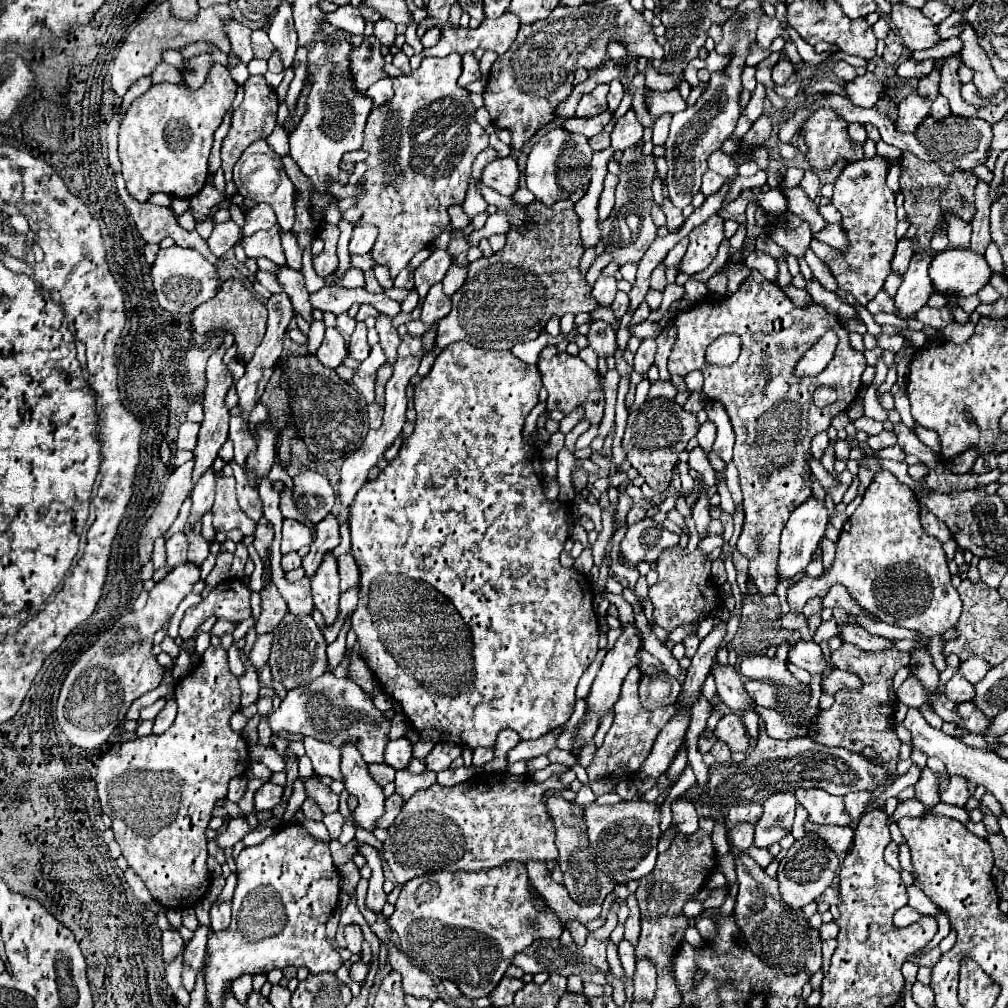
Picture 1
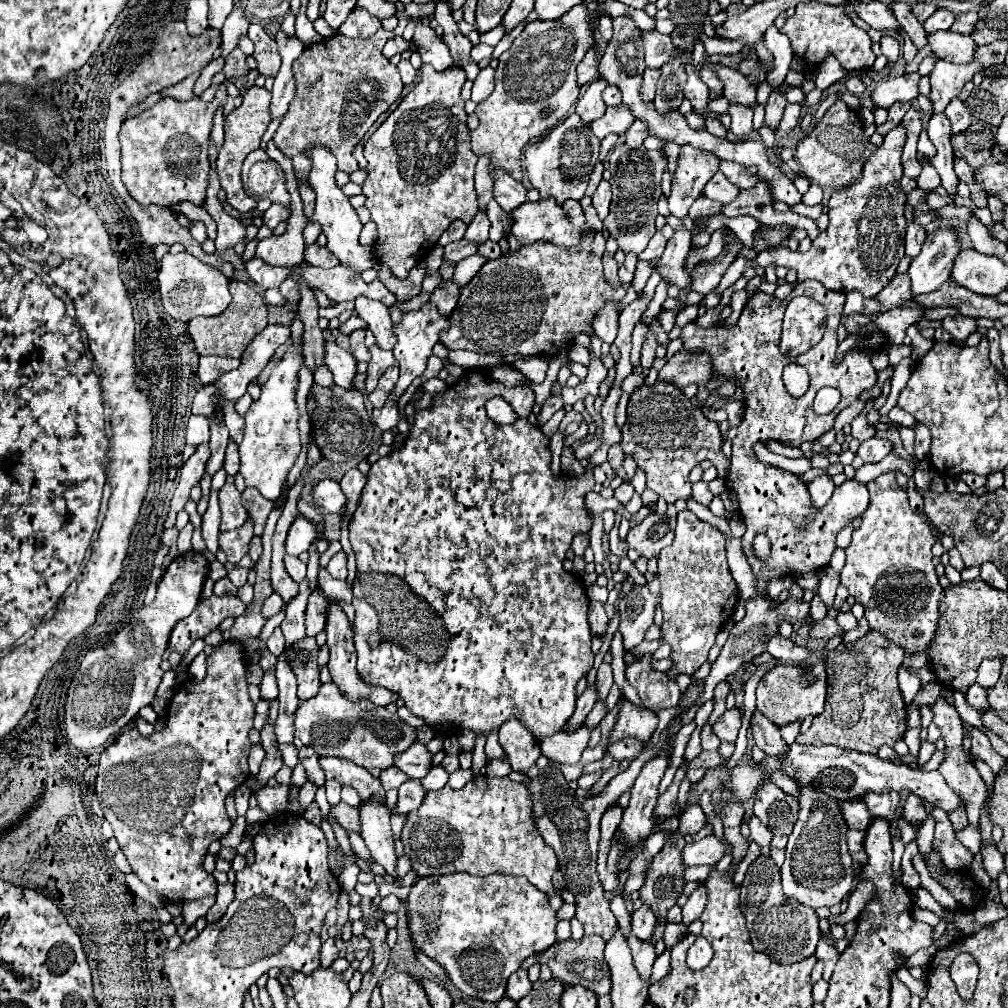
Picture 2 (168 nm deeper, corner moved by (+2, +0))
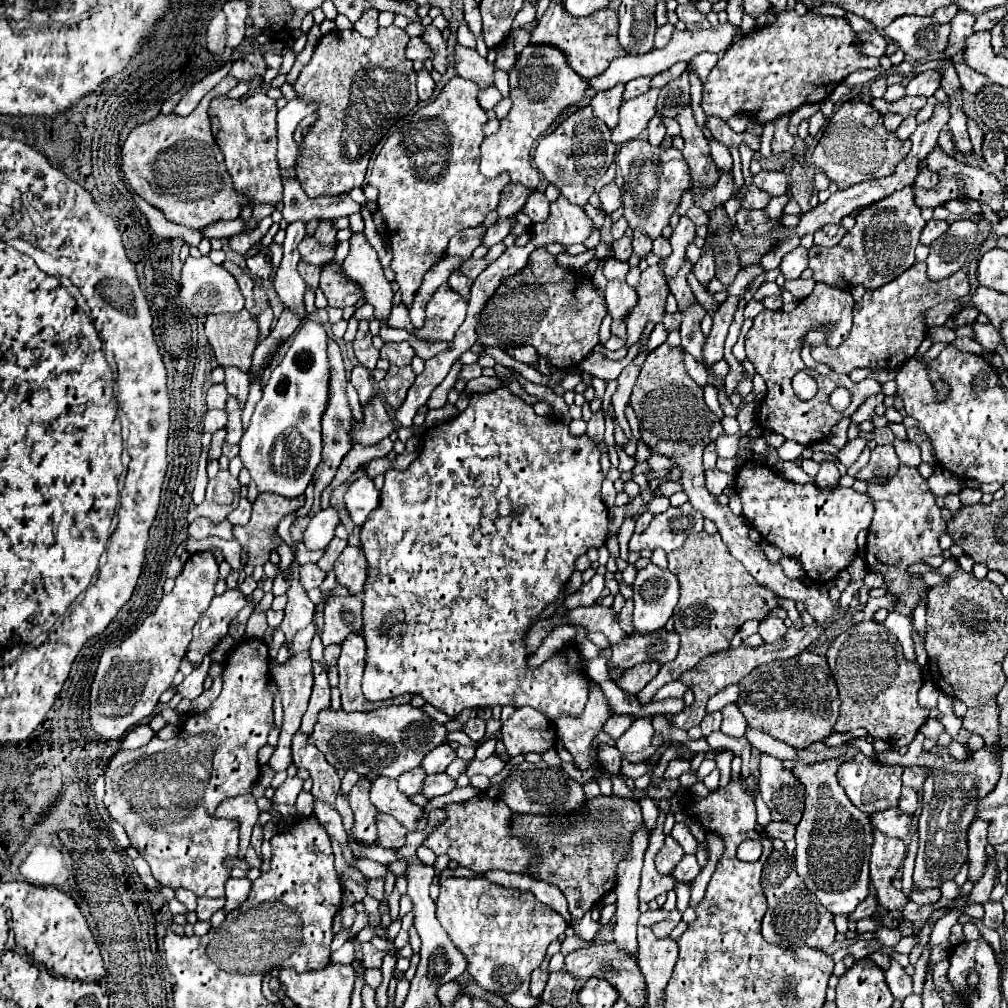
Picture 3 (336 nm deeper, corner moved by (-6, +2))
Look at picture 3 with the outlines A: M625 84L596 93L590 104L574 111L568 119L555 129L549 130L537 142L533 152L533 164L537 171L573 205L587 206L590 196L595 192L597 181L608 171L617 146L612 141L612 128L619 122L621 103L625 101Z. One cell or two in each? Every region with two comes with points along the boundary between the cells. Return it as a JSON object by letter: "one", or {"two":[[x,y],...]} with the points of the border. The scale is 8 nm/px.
{"A":{"two":[[589,104],[593,113],[611,130]]}}

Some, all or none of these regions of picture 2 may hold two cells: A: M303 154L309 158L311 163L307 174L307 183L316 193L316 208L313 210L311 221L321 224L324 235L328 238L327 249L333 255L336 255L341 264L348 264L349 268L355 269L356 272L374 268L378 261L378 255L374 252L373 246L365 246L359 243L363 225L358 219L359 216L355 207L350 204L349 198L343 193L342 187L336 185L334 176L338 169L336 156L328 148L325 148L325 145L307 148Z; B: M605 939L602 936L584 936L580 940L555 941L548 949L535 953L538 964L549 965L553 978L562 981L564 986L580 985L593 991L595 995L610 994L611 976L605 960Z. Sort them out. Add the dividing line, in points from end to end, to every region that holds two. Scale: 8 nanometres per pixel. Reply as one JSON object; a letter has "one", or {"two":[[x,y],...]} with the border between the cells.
{"A":"one","B":"one"}

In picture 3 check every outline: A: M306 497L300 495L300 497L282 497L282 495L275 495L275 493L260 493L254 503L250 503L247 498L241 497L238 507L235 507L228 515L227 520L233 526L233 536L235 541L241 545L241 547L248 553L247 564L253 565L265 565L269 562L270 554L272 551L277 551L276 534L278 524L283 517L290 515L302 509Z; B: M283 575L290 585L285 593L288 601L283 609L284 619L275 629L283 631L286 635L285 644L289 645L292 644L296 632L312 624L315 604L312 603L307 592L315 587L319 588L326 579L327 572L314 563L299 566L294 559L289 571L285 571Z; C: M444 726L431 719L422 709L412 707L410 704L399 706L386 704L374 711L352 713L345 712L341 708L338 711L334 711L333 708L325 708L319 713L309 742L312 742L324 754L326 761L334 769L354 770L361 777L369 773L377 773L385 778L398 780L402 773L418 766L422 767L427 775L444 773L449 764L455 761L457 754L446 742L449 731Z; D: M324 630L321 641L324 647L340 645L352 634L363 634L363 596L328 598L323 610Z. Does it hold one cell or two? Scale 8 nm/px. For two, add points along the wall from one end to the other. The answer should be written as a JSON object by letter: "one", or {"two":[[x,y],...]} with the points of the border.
{"A":{"two":[[253,503],[248,521],[245,524],[233,526]]},"B":{"two":[[299,566],[299,583],[306,592]]},"C":{"two":[[446,744],[443,743],[434,747],[422,759],[420,765]]},"D":"one"}

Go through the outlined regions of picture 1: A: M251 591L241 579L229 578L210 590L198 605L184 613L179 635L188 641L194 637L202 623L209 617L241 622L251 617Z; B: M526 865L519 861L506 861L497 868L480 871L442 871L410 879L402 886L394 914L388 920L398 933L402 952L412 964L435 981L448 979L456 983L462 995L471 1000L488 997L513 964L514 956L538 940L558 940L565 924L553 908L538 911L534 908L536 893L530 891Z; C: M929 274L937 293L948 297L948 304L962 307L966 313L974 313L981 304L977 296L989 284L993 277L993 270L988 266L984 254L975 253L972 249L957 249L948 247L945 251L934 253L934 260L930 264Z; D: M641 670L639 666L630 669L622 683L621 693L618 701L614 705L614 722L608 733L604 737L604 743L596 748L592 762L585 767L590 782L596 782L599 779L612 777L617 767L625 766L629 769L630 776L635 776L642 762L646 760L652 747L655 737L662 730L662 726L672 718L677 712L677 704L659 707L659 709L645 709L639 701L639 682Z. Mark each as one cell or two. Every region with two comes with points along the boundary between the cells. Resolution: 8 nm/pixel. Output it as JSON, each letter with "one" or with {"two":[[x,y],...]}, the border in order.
{"A":"one","B":"one","C":{"two":[[976,295],[962,296],[949,297]]},"D":"one"}

